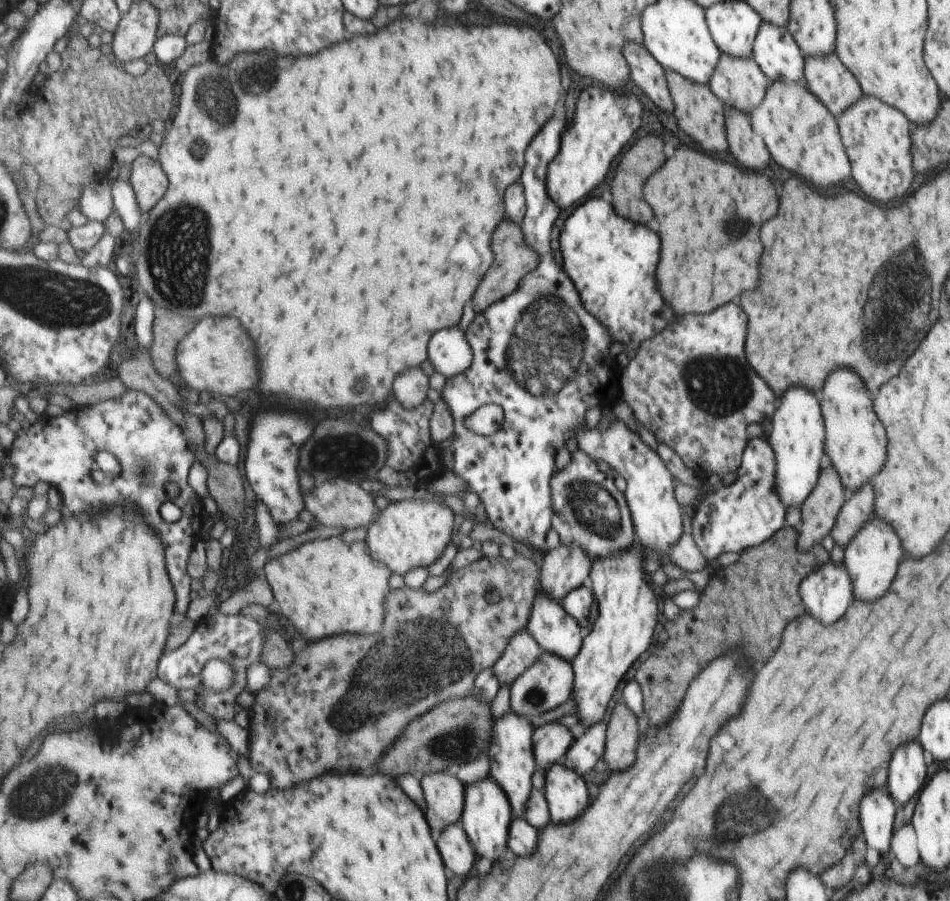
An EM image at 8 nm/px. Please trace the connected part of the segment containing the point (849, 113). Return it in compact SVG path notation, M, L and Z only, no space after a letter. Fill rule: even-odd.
M861 94L841 114L841 138L849 146L849 158L853 158L853 180L859 190L881 204L901 198L913 182L913 166L909 154L909 122L905 116L881 102L877 97Z

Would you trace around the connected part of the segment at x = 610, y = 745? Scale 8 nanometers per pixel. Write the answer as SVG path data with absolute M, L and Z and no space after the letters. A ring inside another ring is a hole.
M618 701L608 721L607 752L605 760L609 766L627 768L637 758L639 740L639 718L631 712L624 701Z

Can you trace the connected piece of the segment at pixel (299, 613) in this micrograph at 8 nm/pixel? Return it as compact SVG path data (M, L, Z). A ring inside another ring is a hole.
M327 538L327 540L305 542L293 552L287 552L285 556L265 564L263 574L272 588L279 612L291 622L301 636L312 642L345 633L372 635L383 630L387 596L392 589L389 586L392 568L387 563L372 557L366 540L367 538L347 543L341 538Z

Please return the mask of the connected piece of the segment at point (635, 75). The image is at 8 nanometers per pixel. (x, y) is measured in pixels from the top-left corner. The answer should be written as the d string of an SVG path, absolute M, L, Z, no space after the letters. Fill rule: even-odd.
M627 41L624 53L631 69L631 79L657 108L672 114L674 106L663 78L663 67L653 58L646 44Z

